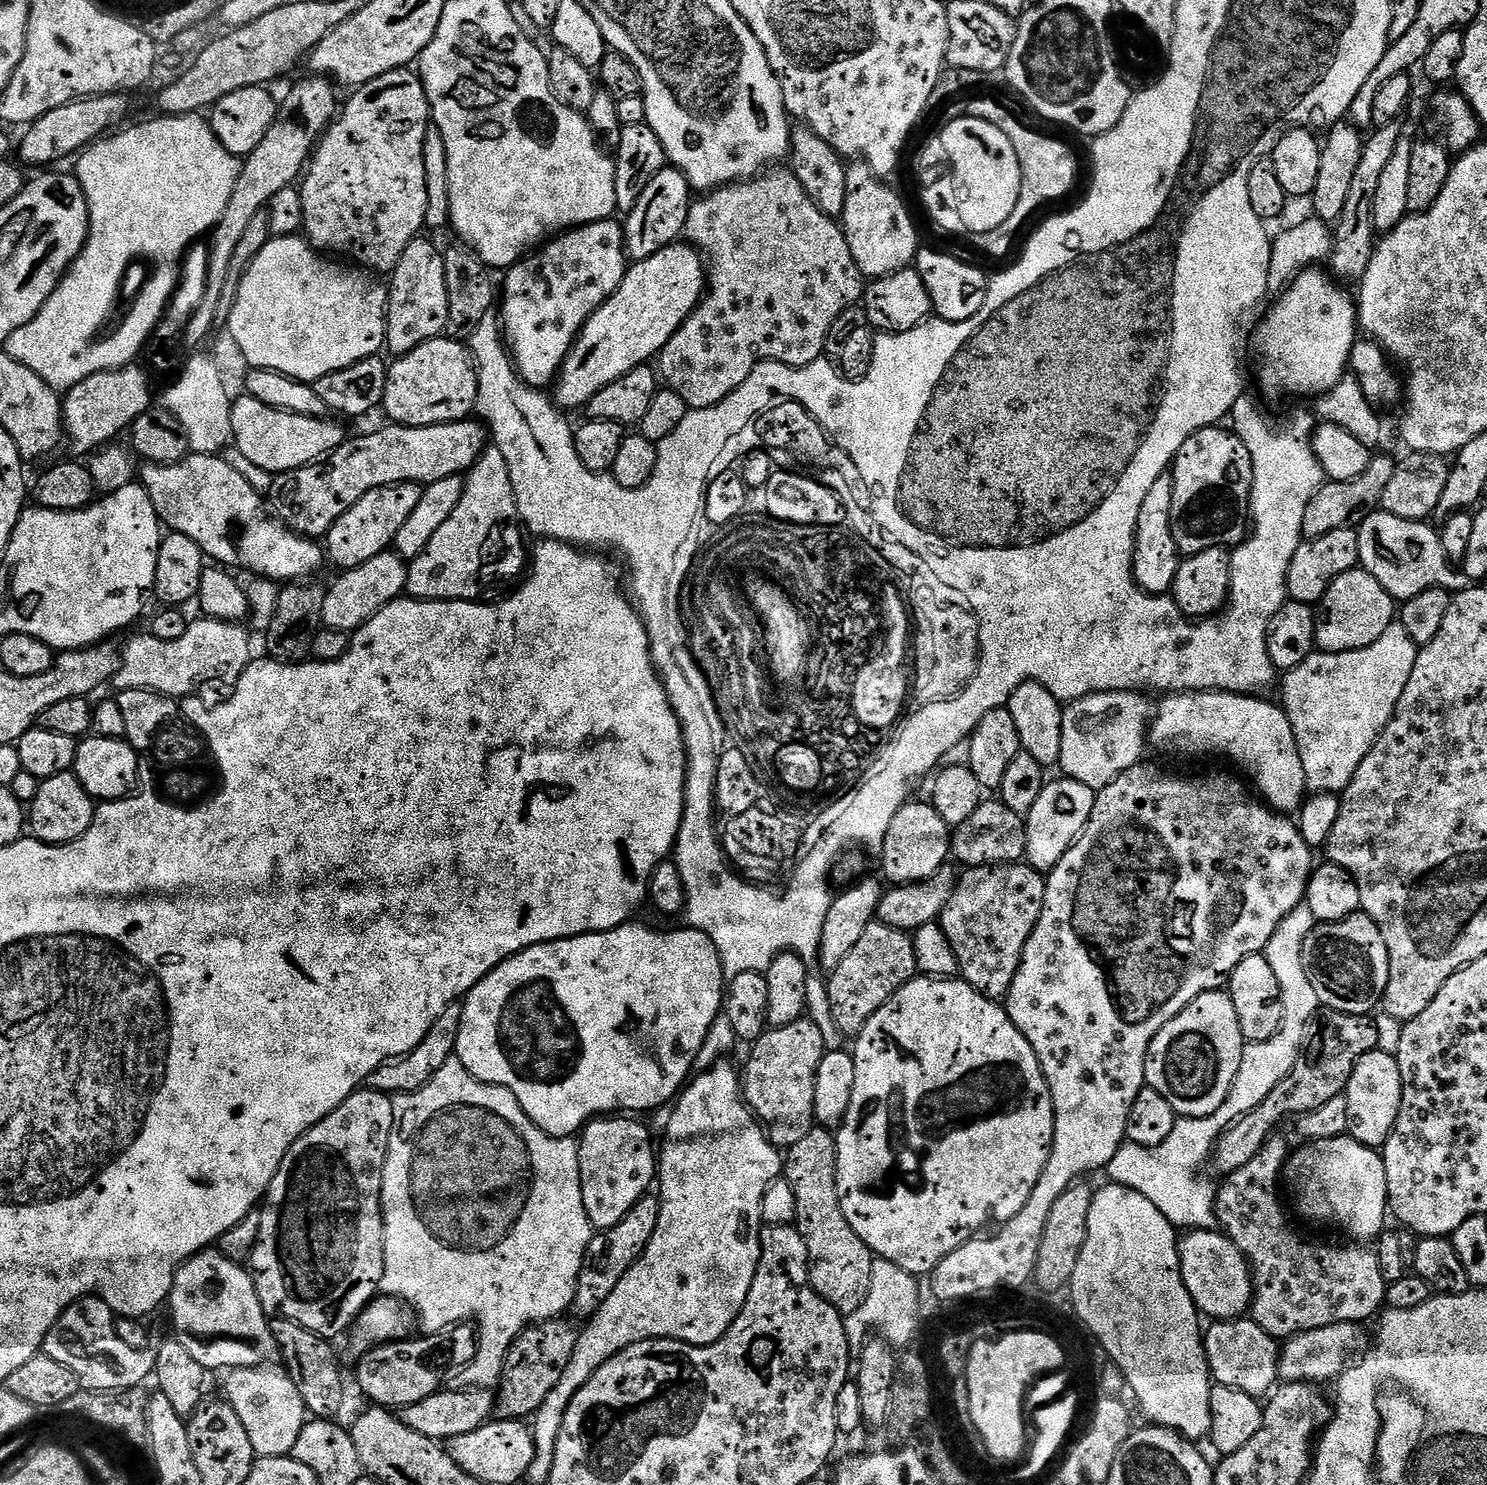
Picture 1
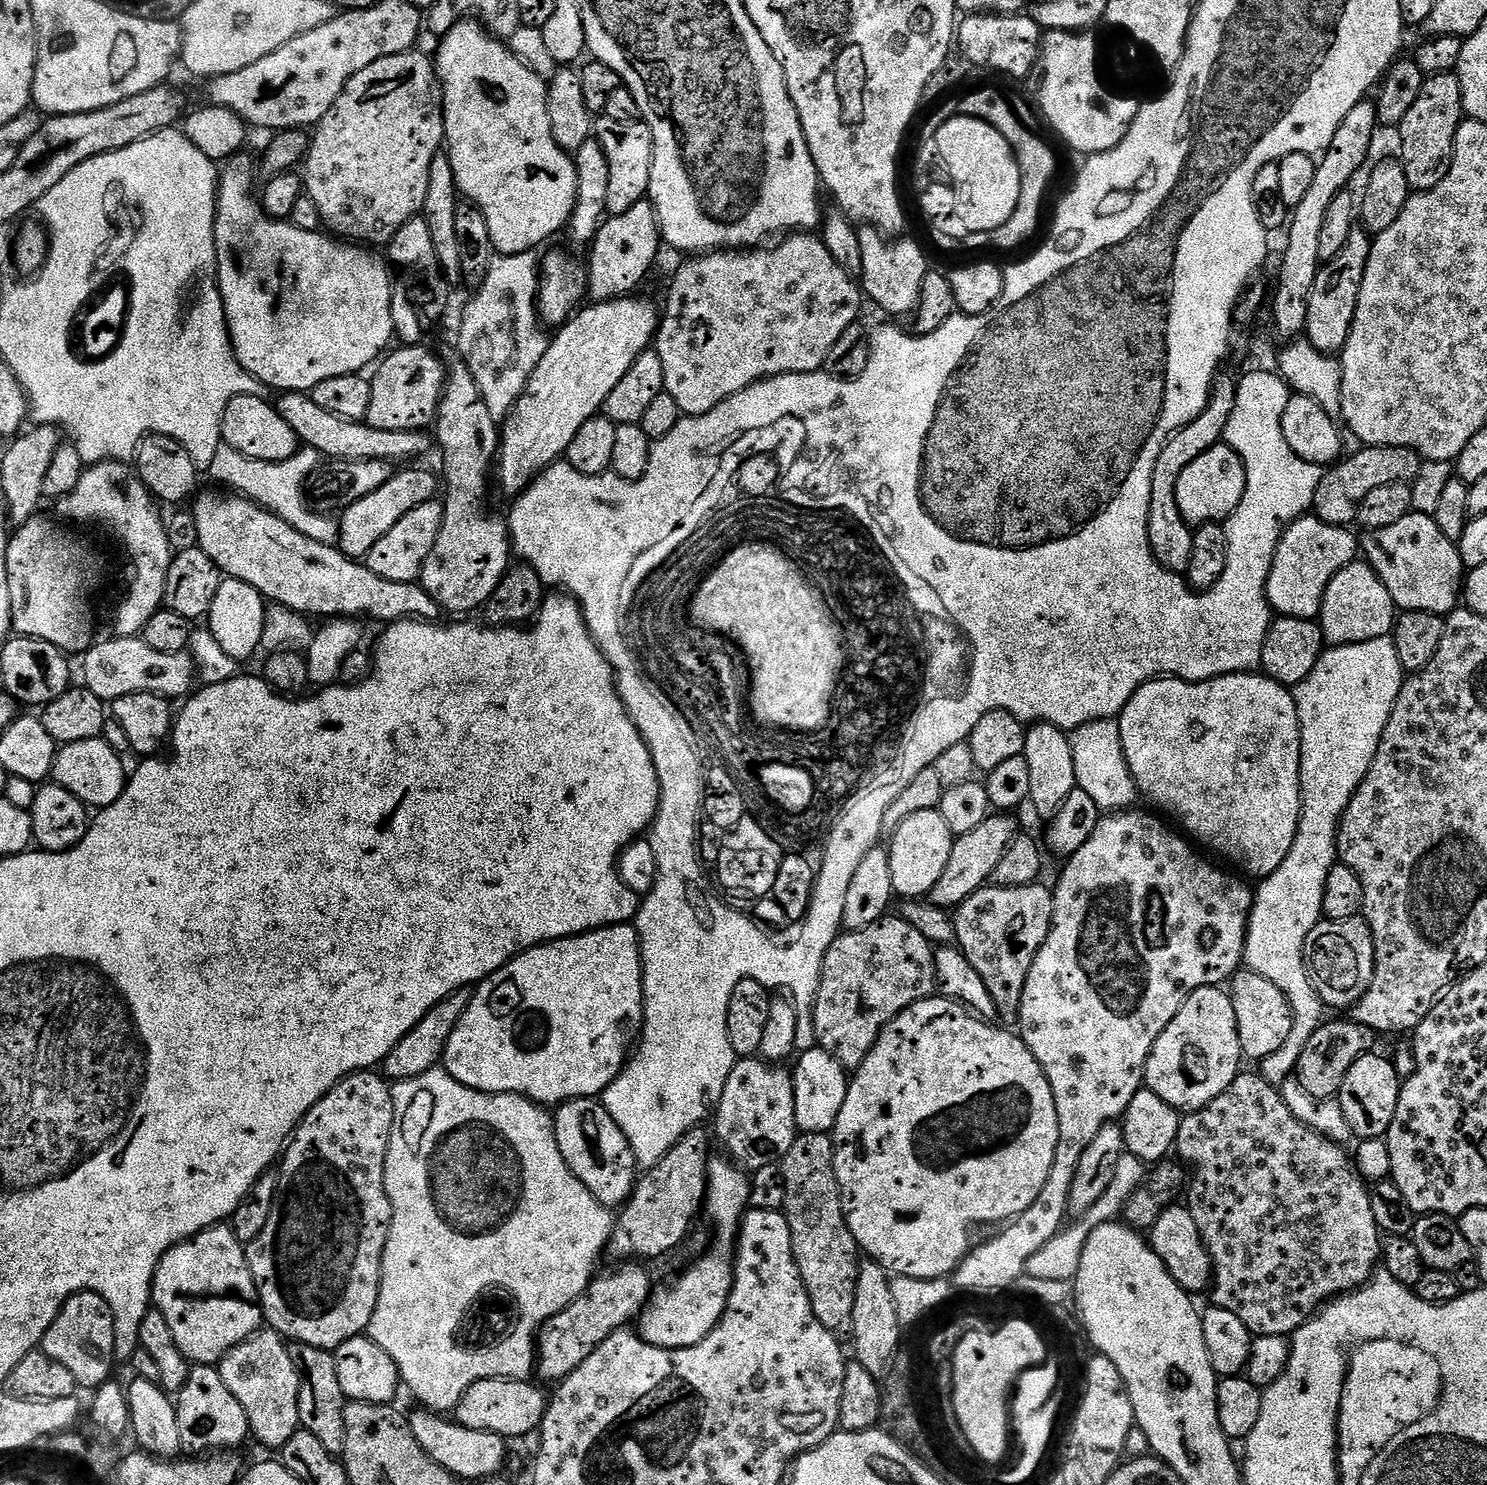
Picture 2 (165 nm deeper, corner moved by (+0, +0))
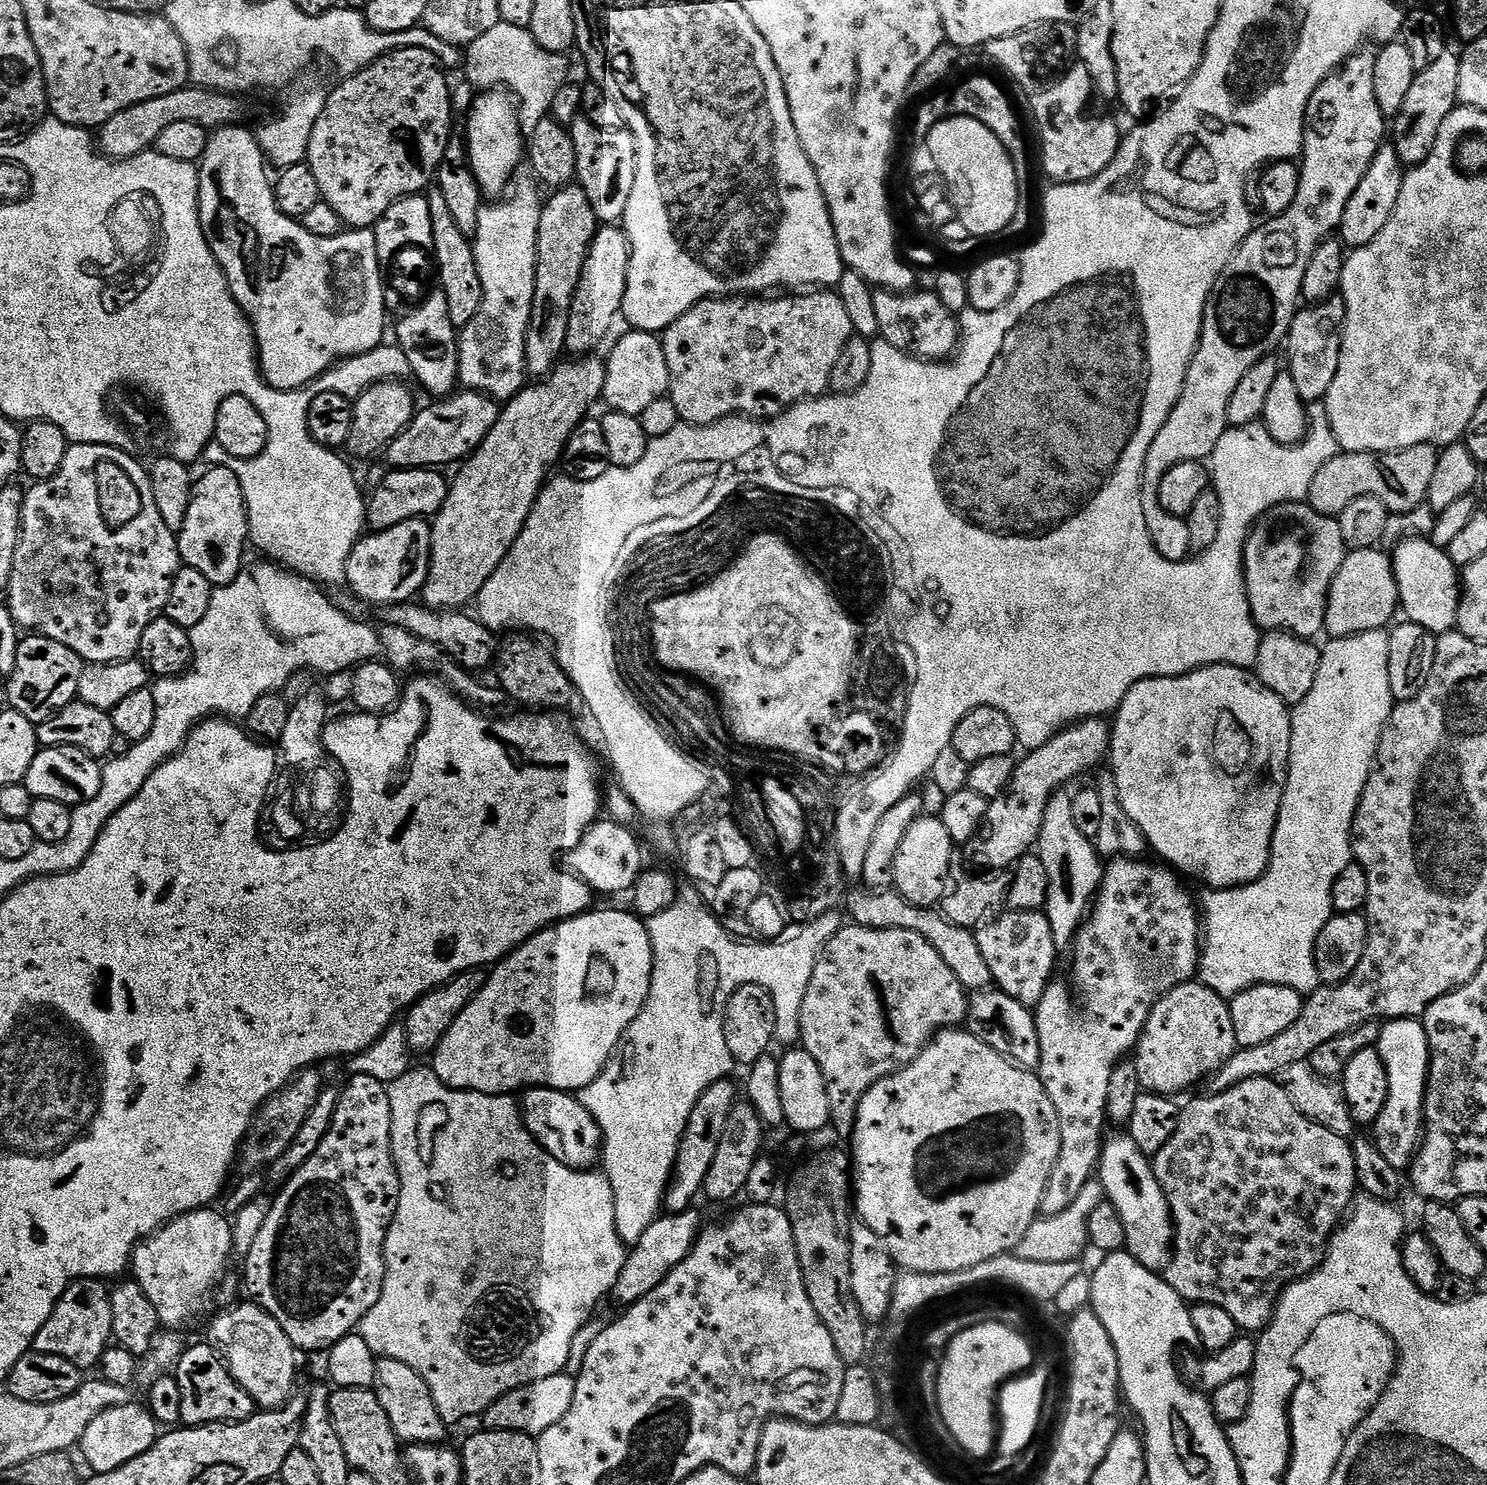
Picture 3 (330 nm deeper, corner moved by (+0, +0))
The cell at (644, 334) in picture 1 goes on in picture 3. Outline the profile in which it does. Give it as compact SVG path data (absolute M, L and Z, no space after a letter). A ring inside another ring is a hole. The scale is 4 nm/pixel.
M589 354L583 358L573 359L573 364L561 362L552 369L550 375L537 379L535 382L529 383L526 387L516 395L513 400L507 401L501 407L500 417L498 422L494 422L494 430L490 430L490 434L486 434L486 438L476 451L463 461L455 469L456 477L451 477L448 485L448 497L442 506L442 510L437 512L434 519L431 521L432 526L432 553L430 554L430 563L428 564L428 577L422 589L423 603L427 604L433 610L460 610L465 606L471 605L476 599L476 595L482 591L483 588L489 587L494 570L498 570L498 566L506 558L506 554L514 546L514 542L518 538L518 534L524 529L526 518L530 518L532 508L536 504L537 498L540 497L540 492L544 488L546 481L549 479L548 471L552 467L561 463L564 447L570 438L570 434L574 434L574 430L578 427L585 418L589 415L588 412L595 406L604 395L604 383L606 382L606 370L604 369L604 360L596 354Z

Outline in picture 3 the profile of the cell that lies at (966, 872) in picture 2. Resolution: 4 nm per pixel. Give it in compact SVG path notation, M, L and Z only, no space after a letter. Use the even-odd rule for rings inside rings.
M1093 718L1091 720L1082 720L1078 724L1072 725L1071 728L1064 728L1046 746L1031 749L1028 756L1023 761L1017 763L1012 780L1008 783L1008 791L997 800L989 803L986 810L986 818L982 822L980 829L976 831L976 837L971 844L967 845L966 852L972 860L982 870L992 870L988 868L1005 868L1011 869L1026 855L1029 855L1037 847L1040 831L1042 830L1042 814L1046 814L1046 802L1050 800L1053 794L1061 791L1071 782L1075 776L1080 776L1083 772L1088 772L1100 759L1107 757L1110 752L1112 743L1112 729L1109 721L1104 718Z

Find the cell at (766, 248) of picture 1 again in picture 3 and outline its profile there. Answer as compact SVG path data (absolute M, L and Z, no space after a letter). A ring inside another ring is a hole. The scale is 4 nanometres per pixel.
M808 290L803 294L784 294L781 300L776 298L749 298L734 296L731 298L713 298L698 302L682 318L678 318L662 333L664 349L666 350L666 366L670 366L670 386L668 399L674 402L681 421L685 424L713 424L725 420L728 416L747 416L753 420L773 420L782 415L803 400L815 400L823 396L830 389L830 374L842 355L842 346L846 346L848 339L854 335L850 326L850 317L846 314L846 306L842 306L842 298L832 290Z

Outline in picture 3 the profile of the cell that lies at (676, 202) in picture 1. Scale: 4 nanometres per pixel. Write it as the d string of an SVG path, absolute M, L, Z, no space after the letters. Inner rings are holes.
M604 226L592 239L592 245L570 306L570 326L566 326L566 349L576 358L583 358L597 351L596 347L608 336L616 316L621 315L628 281L628 267L632 247L623 227Z

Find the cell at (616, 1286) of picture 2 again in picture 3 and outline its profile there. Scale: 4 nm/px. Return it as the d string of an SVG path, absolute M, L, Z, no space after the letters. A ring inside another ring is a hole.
M696 1210L657 1216L646 1234L642 1234L640 1241L627 1253L622 1274L614 1287L614 1296L621 1300L621 1305L633 1304L650 1294L650 1290L654 1290L654 1286L658 1286L658 1282L662 1282L662 1278L666 1278L666 1274L670 1274L670 1270L674 1270L674 1266L678 1266L690 1254L705 1224L706 1220Z

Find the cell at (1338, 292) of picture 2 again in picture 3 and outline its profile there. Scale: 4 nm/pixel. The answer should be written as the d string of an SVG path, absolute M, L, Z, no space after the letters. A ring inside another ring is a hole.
M1337 294L1323 300L1321 304L1301 307L1292 319L1286 341L1286 349L1288 348L1286 371L1294 378L1298 394L1306 402L1323 401L1330 386L1334 386L1334 378L1338 374L1338 358L1342 354L1345 318L1344 298Z

